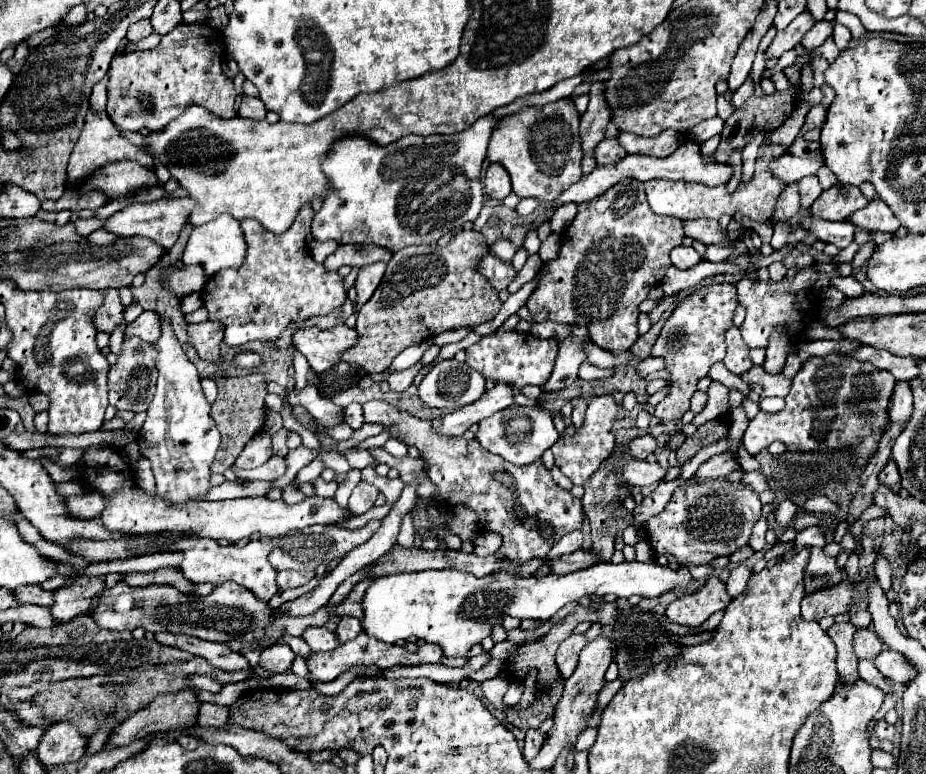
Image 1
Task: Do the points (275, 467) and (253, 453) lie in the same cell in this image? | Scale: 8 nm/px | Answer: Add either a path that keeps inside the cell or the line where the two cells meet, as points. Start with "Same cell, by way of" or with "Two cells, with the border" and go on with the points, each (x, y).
Two cells, with the border (235, 464), (238, 468), (251, 470), (260, 467), (261, 465), (264, 465), (274, 455)

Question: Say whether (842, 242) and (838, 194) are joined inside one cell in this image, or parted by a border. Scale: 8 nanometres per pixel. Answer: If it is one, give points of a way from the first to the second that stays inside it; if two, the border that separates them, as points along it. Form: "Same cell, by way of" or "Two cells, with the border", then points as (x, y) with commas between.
Two cells, with the border (812, 216), (818, 217), (819, 219), (824, 219), (825, 221), (834, 222), (849, 220)

